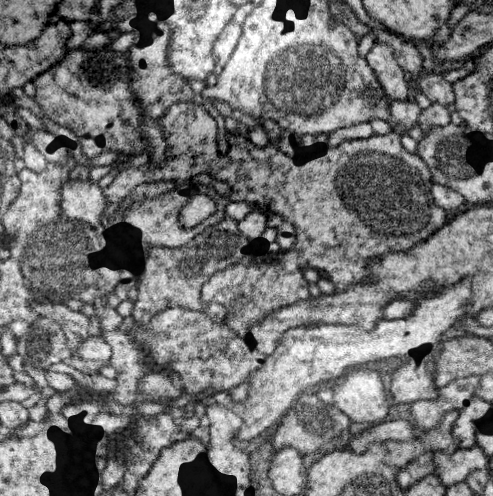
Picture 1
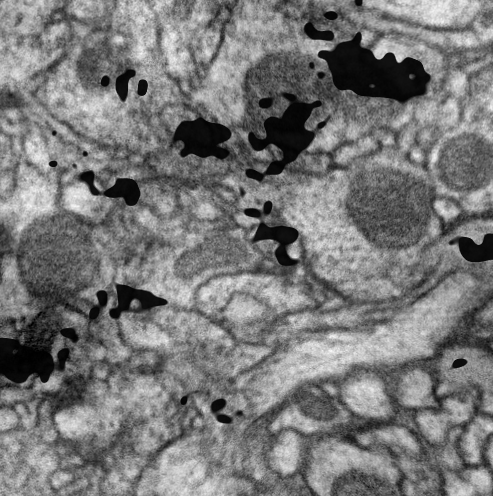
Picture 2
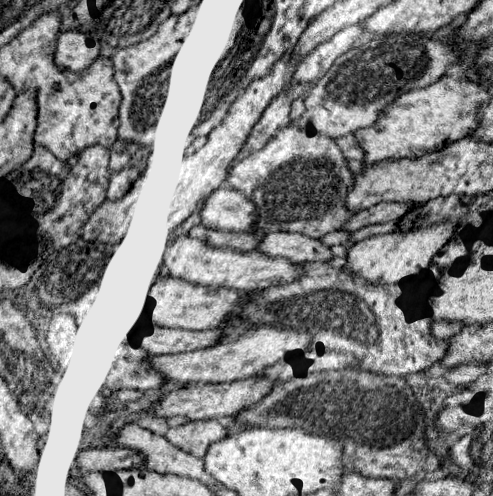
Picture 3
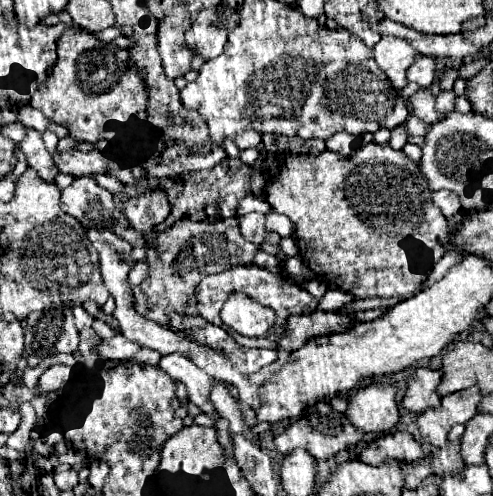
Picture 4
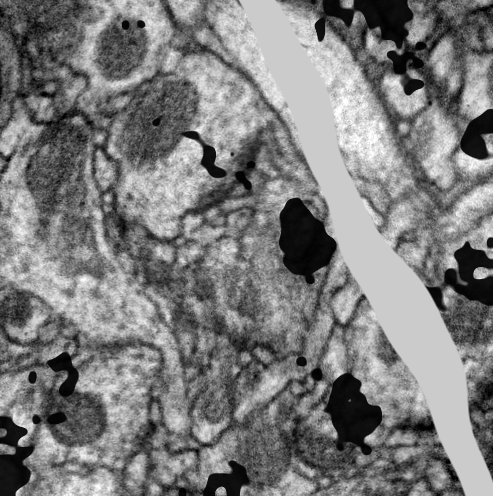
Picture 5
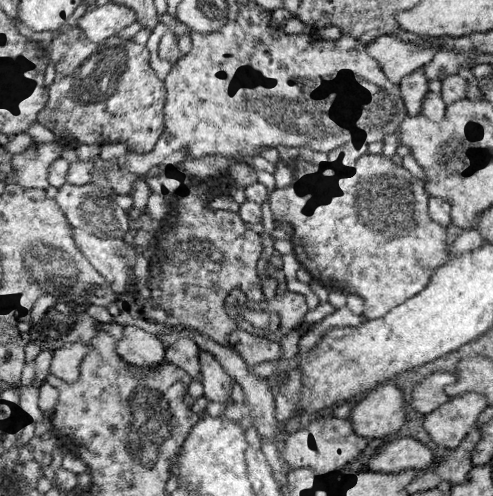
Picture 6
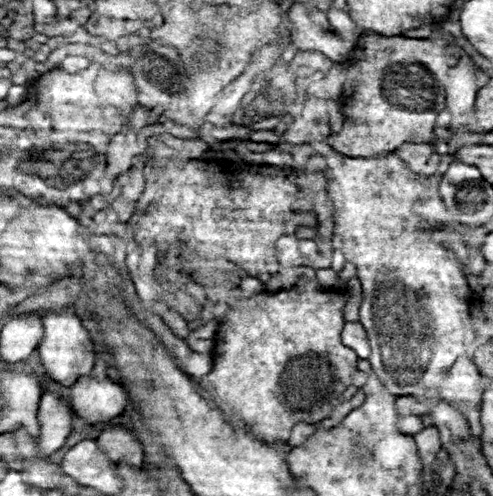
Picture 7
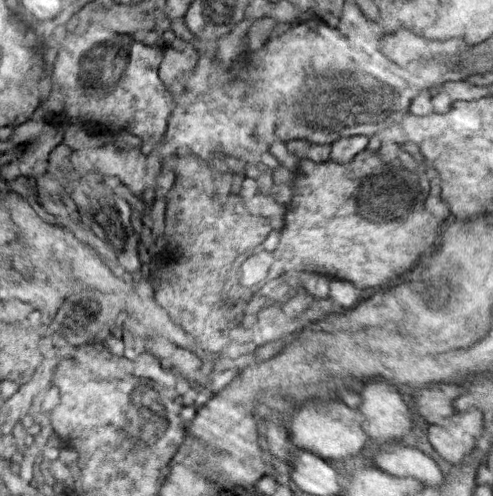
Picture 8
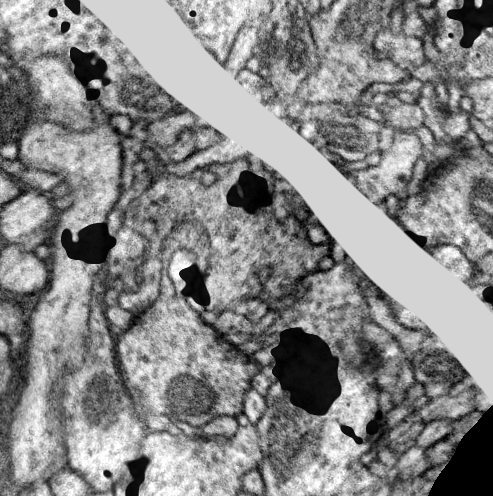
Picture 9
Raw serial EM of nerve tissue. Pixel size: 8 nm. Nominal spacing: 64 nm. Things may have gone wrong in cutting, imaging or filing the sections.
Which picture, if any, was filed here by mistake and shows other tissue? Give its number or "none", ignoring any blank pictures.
3

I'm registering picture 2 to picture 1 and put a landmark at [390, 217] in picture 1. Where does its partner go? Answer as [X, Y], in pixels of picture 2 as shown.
[391, 230]

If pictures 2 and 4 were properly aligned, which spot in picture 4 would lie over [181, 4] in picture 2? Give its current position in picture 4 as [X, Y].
[179, 5]

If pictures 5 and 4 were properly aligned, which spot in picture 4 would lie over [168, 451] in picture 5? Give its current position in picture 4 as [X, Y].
[55, 153]

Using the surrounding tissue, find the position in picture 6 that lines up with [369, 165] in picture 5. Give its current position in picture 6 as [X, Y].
[304, 369]

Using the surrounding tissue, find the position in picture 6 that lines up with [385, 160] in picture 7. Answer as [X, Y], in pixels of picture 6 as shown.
[170, 89]

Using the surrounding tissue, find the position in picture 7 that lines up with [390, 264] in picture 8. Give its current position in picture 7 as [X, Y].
[241, 400]

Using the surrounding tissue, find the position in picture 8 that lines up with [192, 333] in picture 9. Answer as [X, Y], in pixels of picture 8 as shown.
[302, 228]

